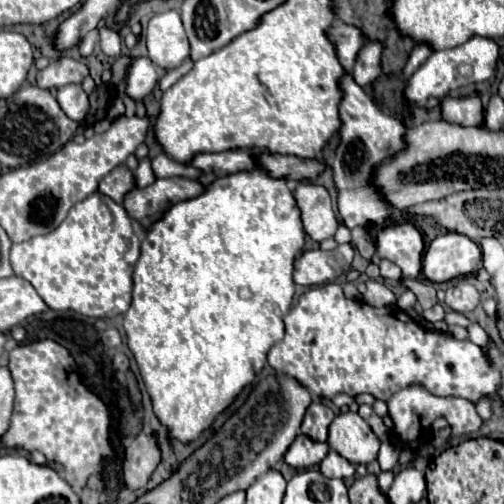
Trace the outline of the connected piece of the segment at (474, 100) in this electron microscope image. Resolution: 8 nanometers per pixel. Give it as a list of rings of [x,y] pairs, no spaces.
[[[476,93],[466,95],[466,97],[444,97],[440,103],[440,115],[444,121],[450,121],[462,127],[484,125],[482,99]]]

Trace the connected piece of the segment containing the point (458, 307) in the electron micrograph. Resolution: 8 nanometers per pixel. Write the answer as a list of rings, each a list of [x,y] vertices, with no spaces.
[[[460,283],[446,289],[446,305],[458,313],[468,313],[480,303],[480,293],[470,283]]]

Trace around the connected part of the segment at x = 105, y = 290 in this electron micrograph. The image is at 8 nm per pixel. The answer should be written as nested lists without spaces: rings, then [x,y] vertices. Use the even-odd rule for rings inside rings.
[[[98,191],[92,193],[88,199],[76,203],[76,205],[70,209],[68,217],[64,219],[64,223],[62,223],[58,229],[54,229],[52,233],[34,237],[34,239],[24,241],[24,243],[18,243],[18,245],[12,245],[12,249],[10,249],[10,265],[12,265],[12,269],[14,269],[14,275],[18,275],[18,277],[30,281],[30,283],[34,285],[34,289],[38,291],[38,295],[46,301],[46,305],[48,305],[50,309],[56,309],[56,311],[66,311],[66,309],[70,309],[70,311],[76,311],[76,313],[82,311],[84,315],[92,315],[92,311],[94,311],[94,313],[98,311],[100,317],[112,317],[112,315],[116,317],[116,315],[120,315],[120,313],[126,311],[126,303],[128,303],[128,299],[130,299],[130,295],[132,295],[132,273],[134,273],[134,265],[136,265],[138,257],[140,257],[140,239],[138,239],[138,235],[136,235],[134,229],[132,229],[132,221],[130,221],[130,217],[128,217],[126,209],[124,209],[122,205],[114,203],[110,197],[98,193]],[[112,291],[114,291],[114,311],[112,311],[112,305],[108,303],[110,297],[112,297]]]

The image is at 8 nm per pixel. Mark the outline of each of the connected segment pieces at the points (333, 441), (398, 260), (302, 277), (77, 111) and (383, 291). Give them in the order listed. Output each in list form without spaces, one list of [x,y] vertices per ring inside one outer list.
[[[342,413],[330,423],[328,445],[354,465],[368,465],[380,449],[374,431],[358,413]]]
[[[412,223],[386,227],[376,237],[376,255],[396,263],[404,277],[418,279],[422,273],[424,237]]]
[[[338,245],[332,251],[304,251],[294,261],[294,283],[296,285],[322,285],[336,281],[342,273],[350,271],[350,263],[354,259],[354,249],[346,245]]]
[[[64,85],[58,89],[56,99],[62,107],[62,111],[72,119],[72,121],[84,121],[88,113],[88,95],[80,85]]]
[[[368,279],[368,281],[366,281],[366,287],[368,287],[368,291],[362,295],[362,299],[364,299],[368,305],[384,307],[384,305],[394,305],[394,303],[396,303],[394,293],[392,293],[384,283],[378,283],[378,281]]]

